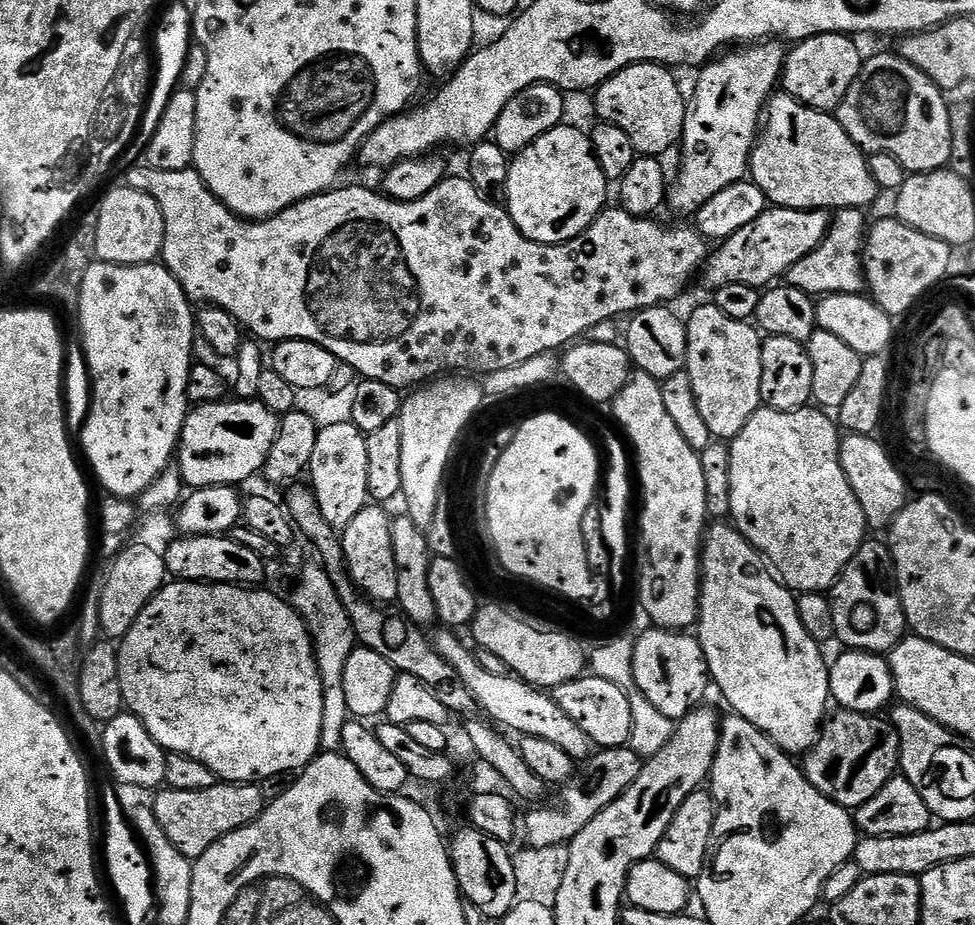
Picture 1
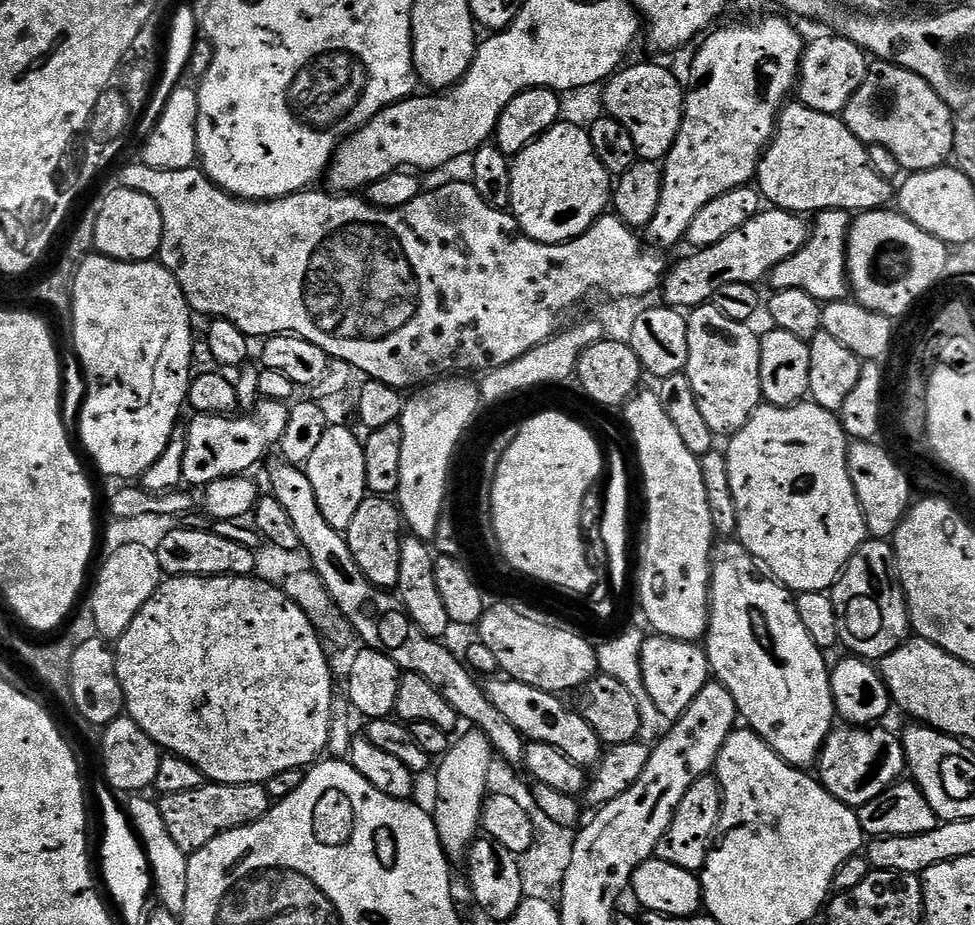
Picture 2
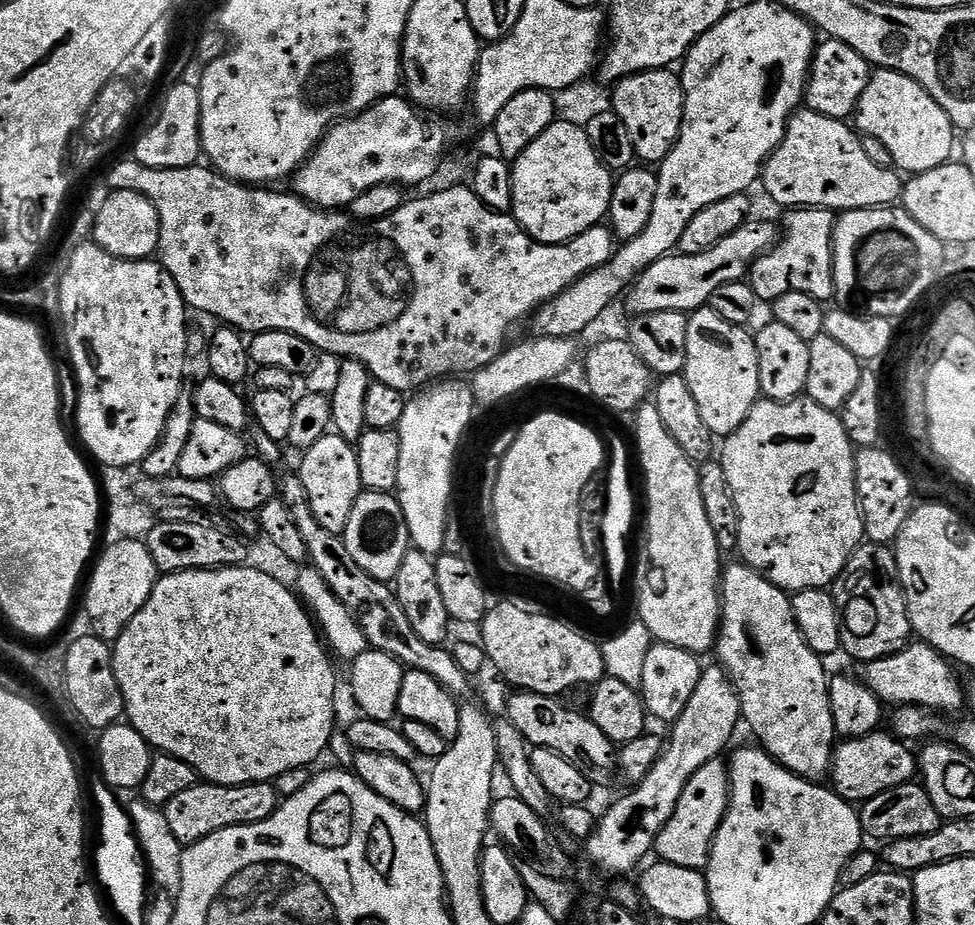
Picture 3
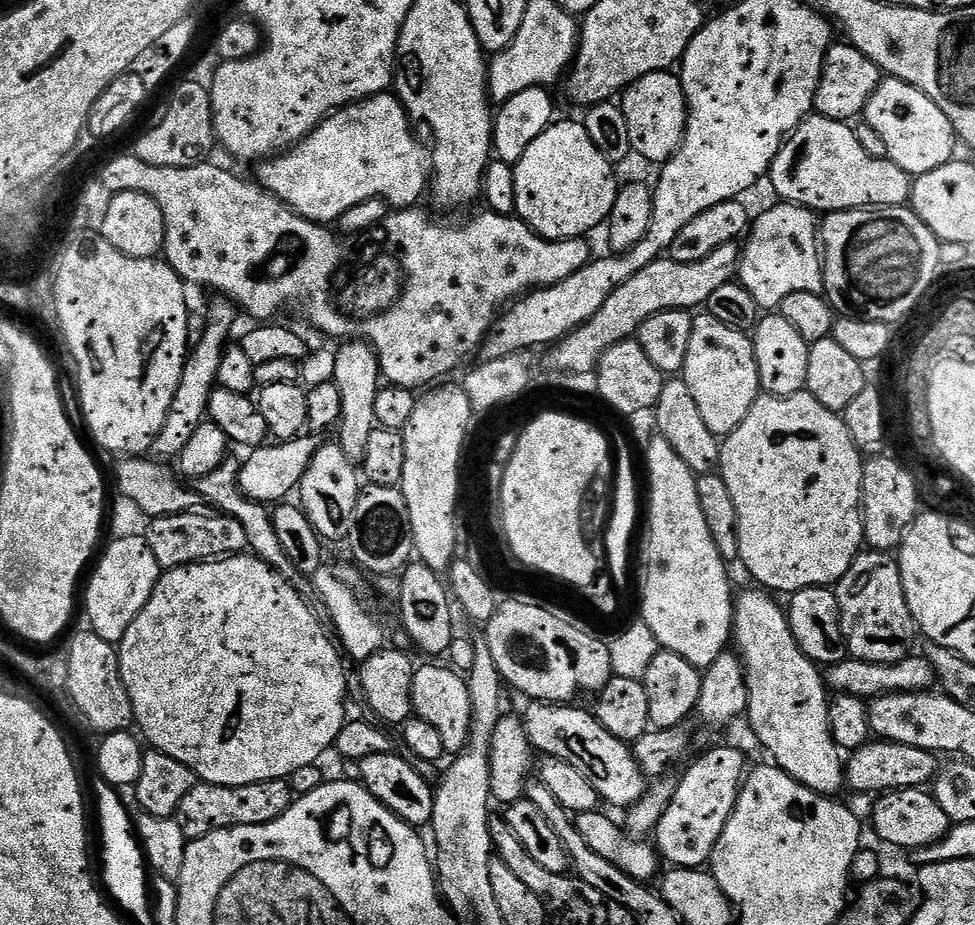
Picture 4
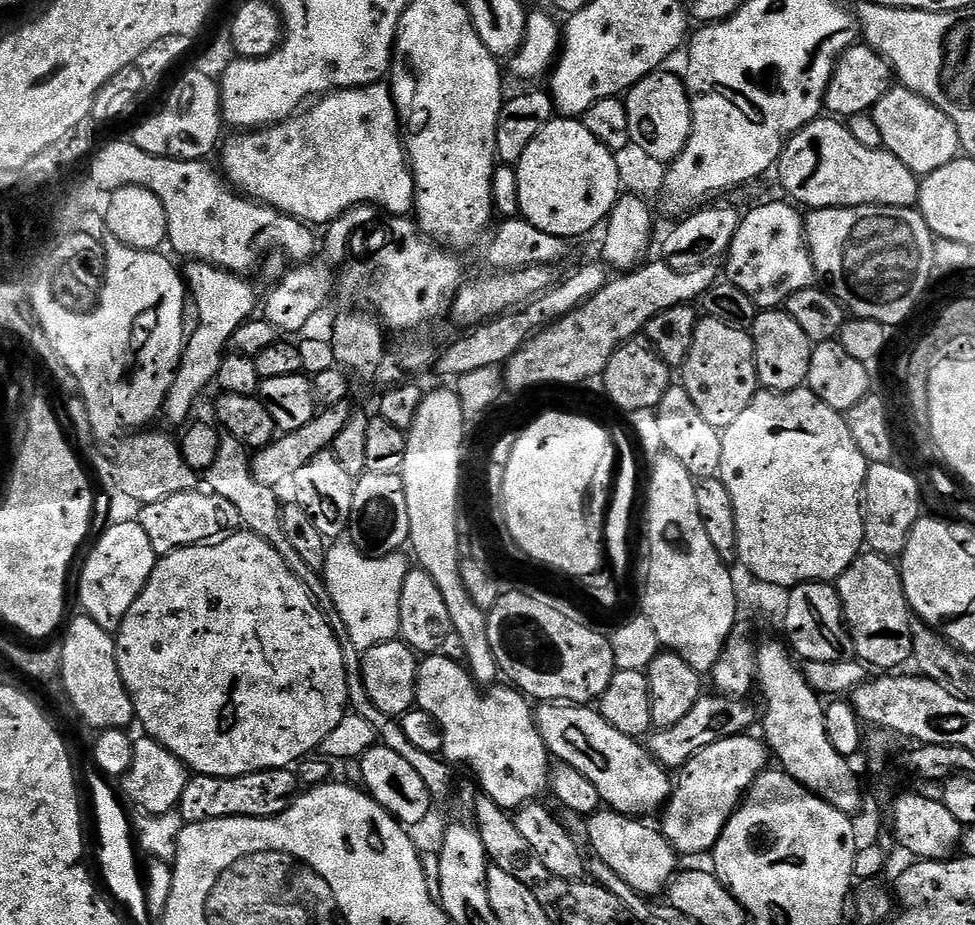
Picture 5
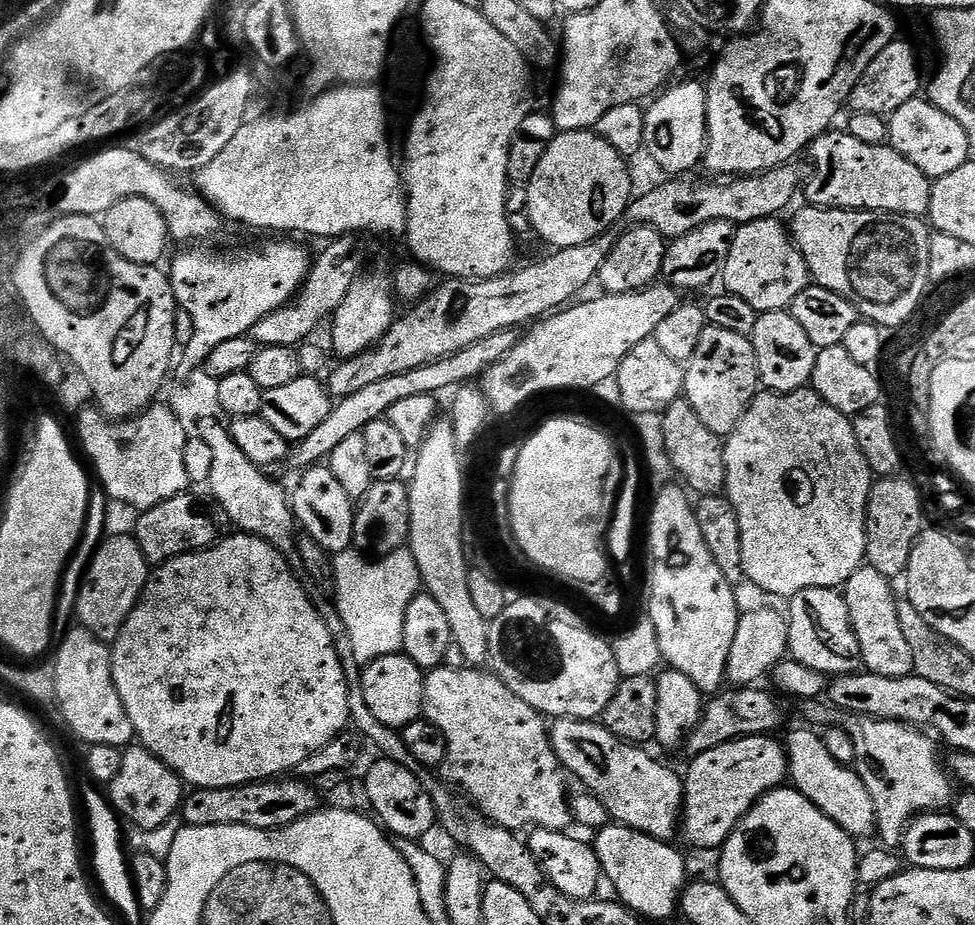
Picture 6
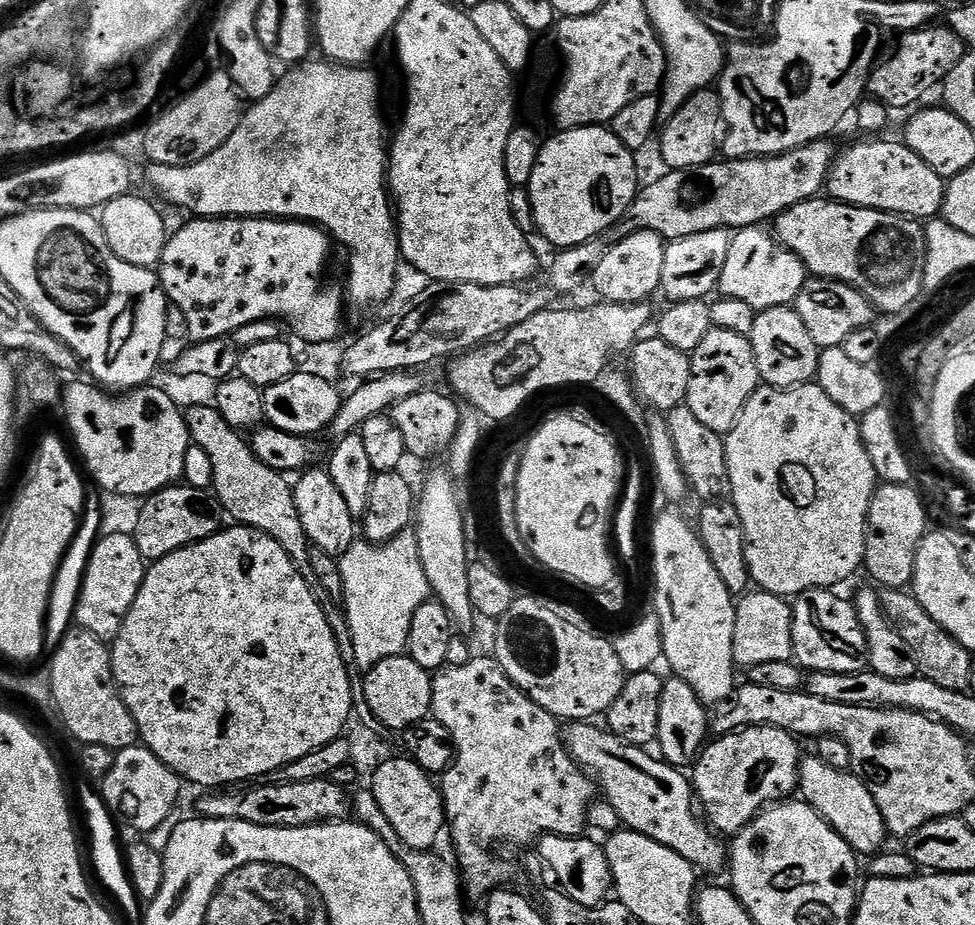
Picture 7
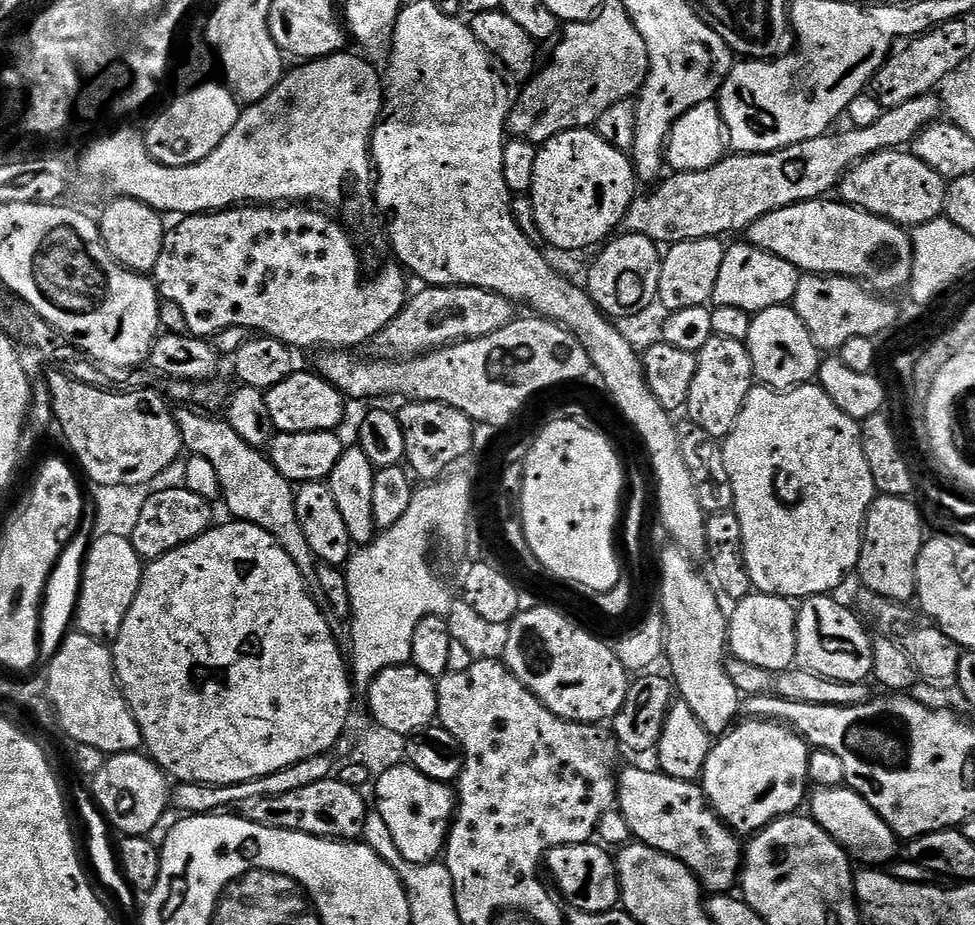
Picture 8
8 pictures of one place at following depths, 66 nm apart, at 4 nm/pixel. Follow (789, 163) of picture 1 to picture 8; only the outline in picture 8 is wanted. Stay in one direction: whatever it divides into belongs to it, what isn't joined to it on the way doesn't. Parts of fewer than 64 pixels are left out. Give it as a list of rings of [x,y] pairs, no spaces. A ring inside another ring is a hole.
[[[908,150],[876,152],[865,160],[859,160],[844,173],[838,185],[838,196],[843,203],[853,204],[855,208],[863,208],[870,214],[893,220],[901,226],[915,226],[941,219],[945,195],[944,177]]]

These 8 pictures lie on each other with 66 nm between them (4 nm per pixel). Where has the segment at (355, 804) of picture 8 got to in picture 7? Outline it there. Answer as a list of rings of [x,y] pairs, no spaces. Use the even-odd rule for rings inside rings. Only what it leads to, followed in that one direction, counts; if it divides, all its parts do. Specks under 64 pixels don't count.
[[[329,779],[293,784],[260,782],[243,790],[220,790],[215,794],[204,794],[196,808],[200,811],[197,813],[206,820],[241,820],[267,828],[301,828],[307,824],[345,819],[350,812],[350,796],[347,795],[349,793],[345,789]],[[244,790],[245,792],[240,792]],[[216,794],[217,796],[212,796]]]

